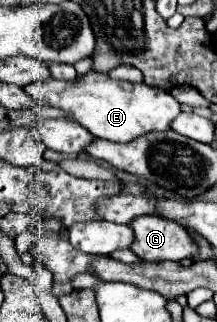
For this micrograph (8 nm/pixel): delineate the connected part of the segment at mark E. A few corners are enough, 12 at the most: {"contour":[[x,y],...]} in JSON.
{"contour":[[107,73],[23,87],[93,137],[169,129],[171,93]]}

